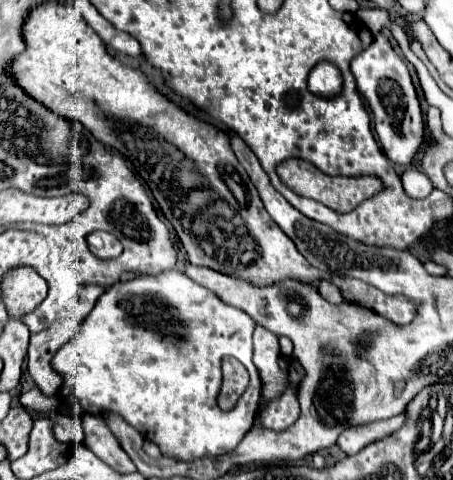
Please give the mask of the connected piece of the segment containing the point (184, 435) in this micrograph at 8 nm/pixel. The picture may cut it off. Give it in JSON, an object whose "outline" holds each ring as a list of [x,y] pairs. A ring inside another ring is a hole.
{"outline":[[[181,271],[141,275],[131,281],[117,281],[97,299],[77,337],[55,355],[53,367],[61,371],[65,379],[61,387],[63,397],[71,393],[83,411],[93,415],[101,415],[101,411],[121,415],[145,439],[157,443],[163,455],[171,455],[179,461],[219,457],[235,449],[253,425],[259,409],[261,381],[251,361],[253,329],[255,321],[245,311],[223,303],[213,291],[197,285]],[[223,357],[241,361],[251,375],[237,405],[225,412],[217,407],[219,365]]]}

